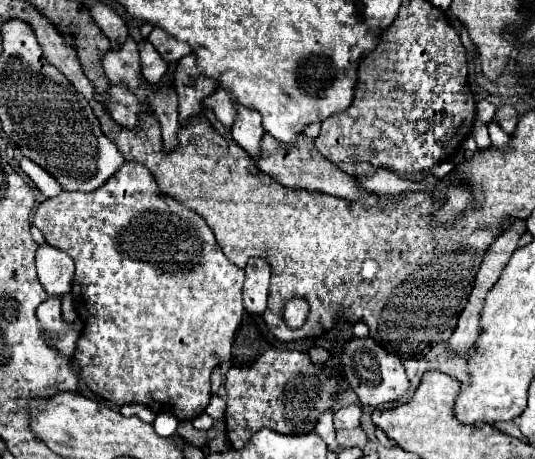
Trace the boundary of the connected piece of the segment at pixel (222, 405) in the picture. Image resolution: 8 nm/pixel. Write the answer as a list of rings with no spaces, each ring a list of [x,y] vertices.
[[[212,395],[210,403],[208,403],[208,409],[204,413],[210,415],[212,419],[222,419],[224,417],[224,409],[226,409],[226,401],[220,399],[218,395]]]

